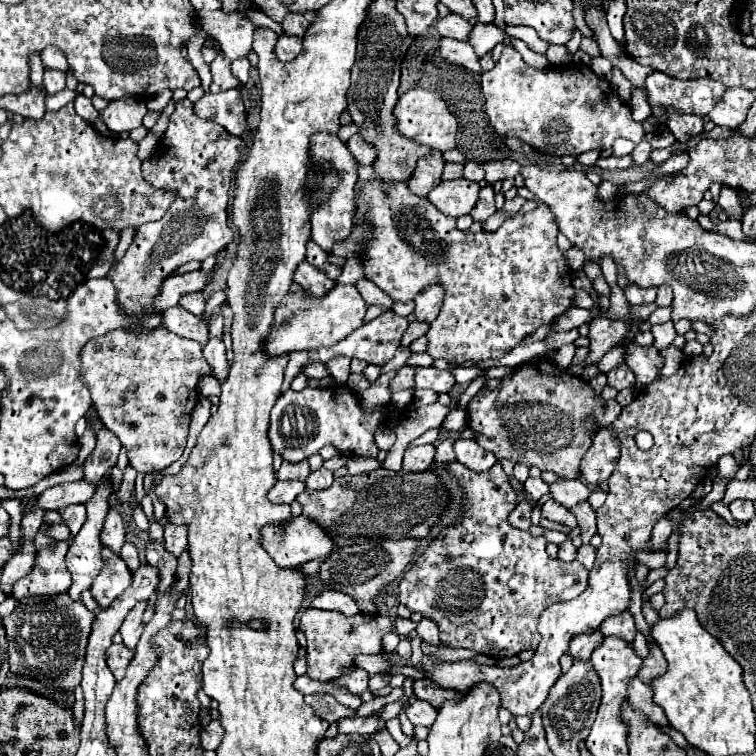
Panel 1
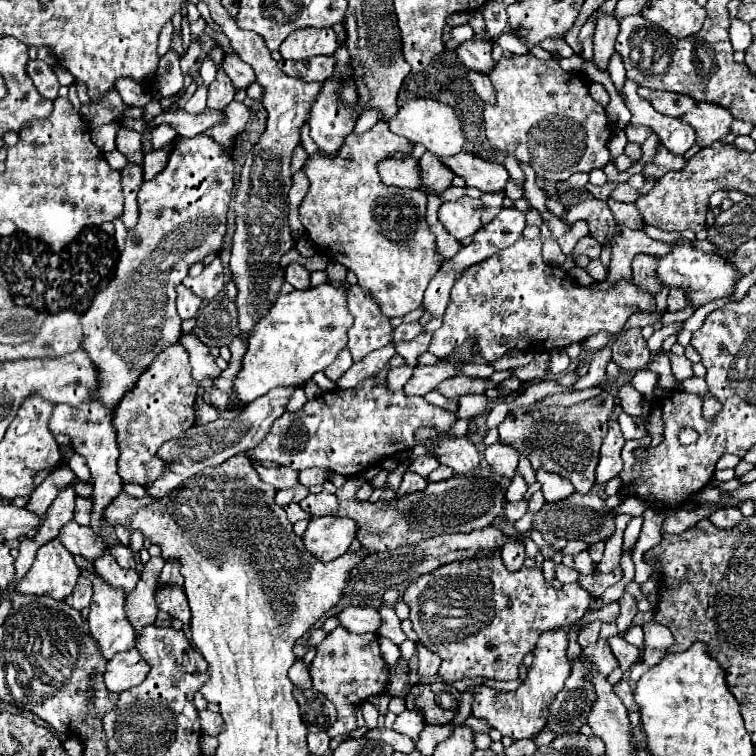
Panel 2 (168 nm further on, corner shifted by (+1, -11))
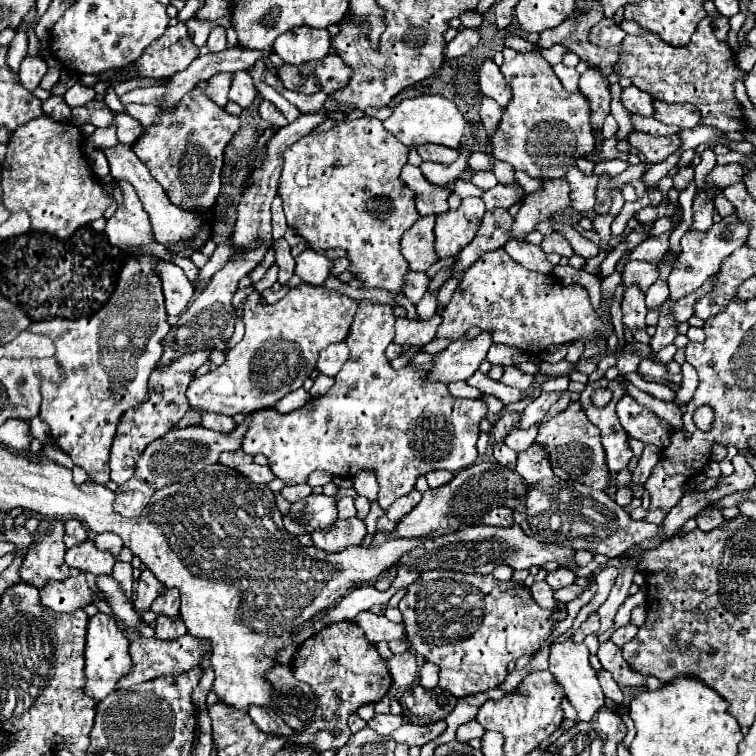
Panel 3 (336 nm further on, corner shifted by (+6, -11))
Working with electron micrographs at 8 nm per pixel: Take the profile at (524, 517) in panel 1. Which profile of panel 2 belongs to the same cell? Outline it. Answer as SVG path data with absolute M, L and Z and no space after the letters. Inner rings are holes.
M509 541L501 551L501 559L509 571L519 571L519 567L523 567L523 561L525 561L525 547Z

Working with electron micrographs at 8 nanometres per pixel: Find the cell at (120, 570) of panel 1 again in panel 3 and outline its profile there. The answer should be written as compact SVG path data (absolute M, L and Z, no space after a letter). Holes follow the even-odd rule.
M96 613L88 619L88 633L86 633L86 693L96 701L102 701L108 693L116 689L120 675L132 667L132 659L128 653L128 639L124 639L122 631L118 629L116 621L106 613Z

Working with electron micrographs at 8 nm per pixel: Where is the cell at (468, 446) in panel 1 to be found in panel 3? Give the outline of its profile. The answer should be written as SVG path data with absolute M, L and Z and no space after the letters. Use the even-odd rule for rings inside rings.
M358 301L358 311L346 339L346 345L350 347L350 359L334 377L336 383L330 387L330 391L322 397L310 399L302 409L296 409L288 415L278 415L274 409L256 411L244 435L242 449L248 455L266 455L270 461L270 469L276 477L284 479L286 485L306 483L312 471L352 477L360 469L372 469L378 475L380 487L377 501L384 509L388 509L394 499L398 499L398 495L406 495L408 491L412 491L418 475L434 469L448 469L456 473L472 465L478 457L478 423L486 415L484 401L458 399L450 395L444 383L420 383L420 379L424 377L422 369L416 371L406 367L394 371L384 355L384 349L394 339L394 321L396 317L392 313L392 307L372 301Z

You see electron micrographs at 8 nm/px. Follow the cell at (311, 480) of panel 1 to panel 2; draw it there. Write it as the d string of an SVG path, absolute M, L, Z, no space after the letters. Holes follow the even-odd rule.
M321 491L317 495L309 495L305 497L301 503L301 509L307 511L311 517L325 517L325 515L335 515L337 513L337 497L327 493L327 491Z

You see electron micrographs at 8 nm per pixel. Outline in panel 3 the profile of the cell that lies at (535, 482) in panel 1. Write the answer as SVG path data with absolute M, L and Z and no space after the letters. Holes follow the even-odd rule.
M494 507L488 511L480 521L484 525L498 525L498 527L512 527L514 525L514 509L512 507Z

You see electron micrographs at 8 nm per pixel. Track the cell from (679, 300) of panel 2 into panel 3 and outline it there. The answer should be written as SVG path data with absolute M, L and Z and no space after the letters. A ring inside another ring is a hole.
M732 213L724 217L720 223L714 223L708 231L688 231L682 237L682 253L678 257L678 263L674 265L674 271L668 277L668 287L670 287L670 299L682 299L690 293L694 293L710 275L720 271L722 261L732 255L732 251L740 249L746 245L750 233L750 223L742 221L738 213Z

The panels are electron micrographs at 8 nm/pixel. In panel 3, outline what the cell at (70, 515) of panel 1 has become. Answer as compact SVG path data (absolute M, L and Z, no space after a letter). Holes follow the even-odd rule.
M90 539L66 549L66 563L84 573L112 573L116 559L108 551L100 551Z

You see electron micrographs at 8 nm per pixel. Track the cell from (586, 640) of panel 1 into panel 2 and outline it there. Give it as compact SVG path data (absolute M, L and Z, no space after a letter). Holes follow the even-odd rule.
M589 623L589 625L585 625L583 629L581 629L581 633L579 633L579 637L577 637L577 643L585 649L587 645L591 645L591 643L595 643L597 641L597 637L599 637L599 627L601 627L601 623Z

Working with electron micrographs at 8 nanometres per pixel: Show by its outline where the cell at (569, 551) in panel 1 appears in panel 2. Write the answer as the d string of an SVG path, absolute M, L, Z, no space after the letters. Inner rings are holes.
M559 563L559 565L557 565L557 579L561 581L561 585L573 583L573 581L579 579L579 573L577 573L575 569L569 569L569 567L565 567L563 563Z

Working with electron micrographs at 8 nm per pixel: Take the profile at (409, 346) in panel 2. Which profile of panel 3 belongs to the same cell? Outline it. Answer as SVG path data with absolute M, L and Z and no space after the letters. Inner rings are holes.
M434 315L430 321L410 321L410 319L398 319L396 321L396 337L394 343L402 347L424 347L434 339L436 327L440 325L442 317Z

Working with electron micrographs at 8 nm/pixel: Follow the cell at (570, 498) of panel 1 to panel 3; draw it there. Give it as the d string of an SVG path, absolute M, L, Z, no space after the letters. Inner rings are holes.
M530 445L528 451L518 453L516 473L524 479L524 483L528 487L538 485L542 479L554 477L550 461L548 461L548 455L540 447L536 447L536 445Z

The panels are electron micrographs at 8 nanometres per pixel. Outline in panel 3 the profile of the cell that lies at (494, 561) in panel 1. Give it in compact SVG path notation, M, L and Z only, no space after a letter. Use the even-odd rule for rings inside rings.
M444 569L422 573L412 585L408 585L408 591L402 597L398 609L402 611L412 649L426 661L432 661L440 667L438 687L450 691L456 697L498 687L508 675L508 663L516 661L522 655L532 655L534 651L538 651L544 641L552 637L552 631L556 627L556 621L552 619L556 609L540 607L534 601L530 587L526 587L524 583L514 579L498 581L492 575L458 573Z

